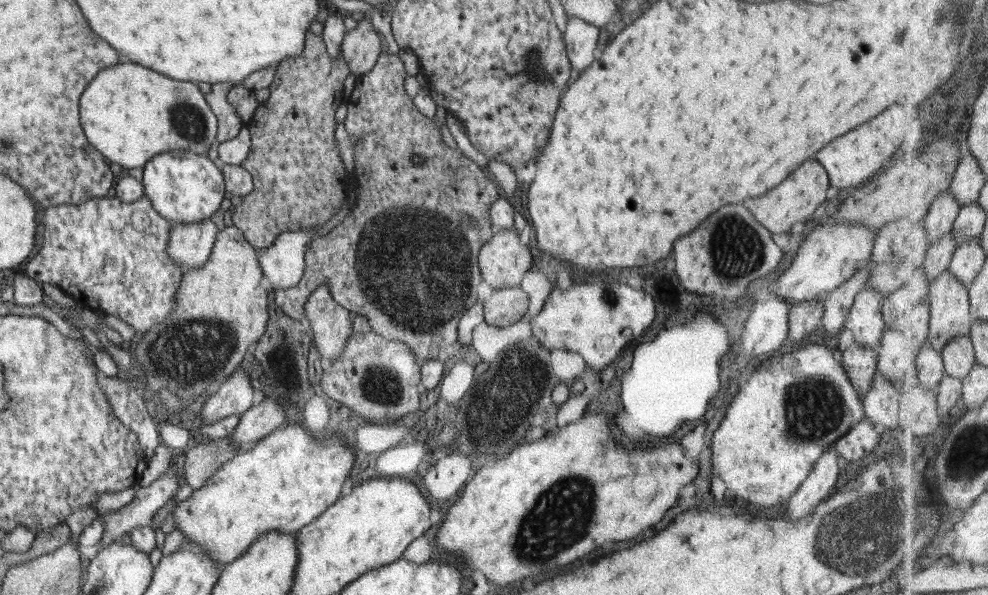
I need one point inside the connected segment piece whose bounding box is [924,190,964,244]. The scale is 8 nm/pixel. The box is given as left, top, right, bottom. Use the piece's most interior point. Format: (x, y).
(942, 220)

